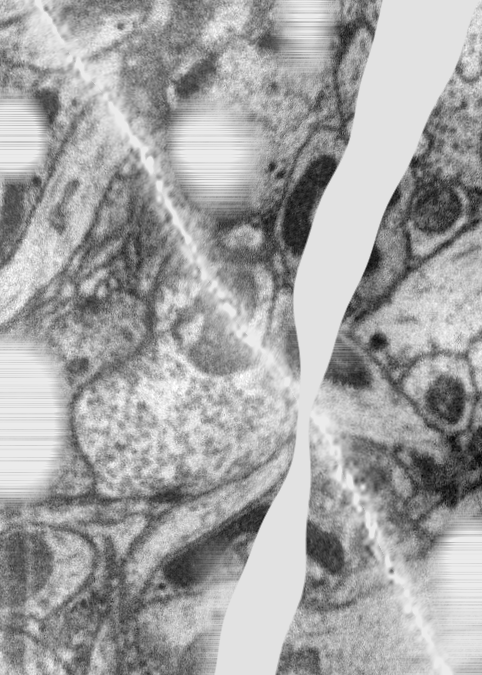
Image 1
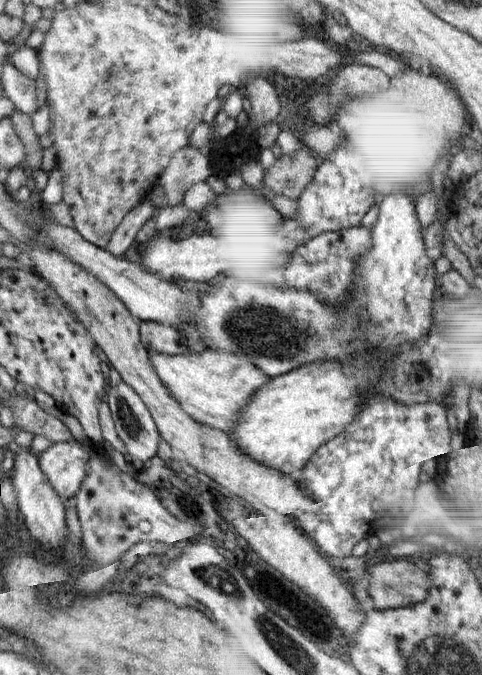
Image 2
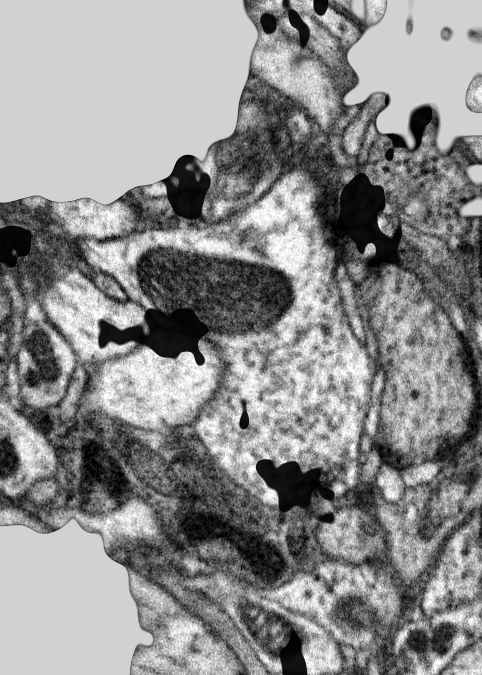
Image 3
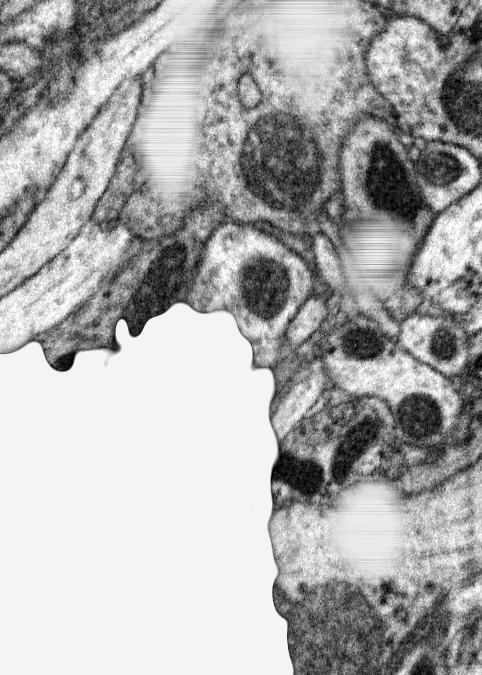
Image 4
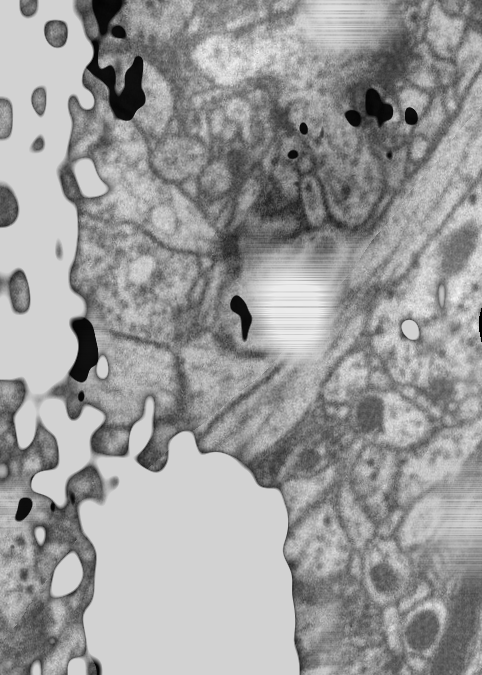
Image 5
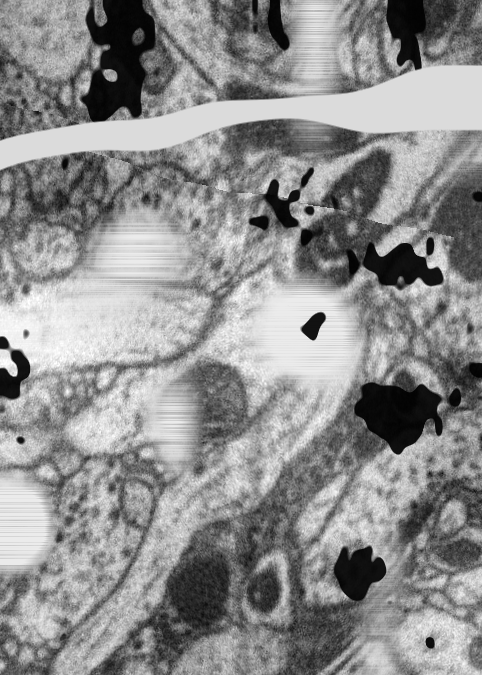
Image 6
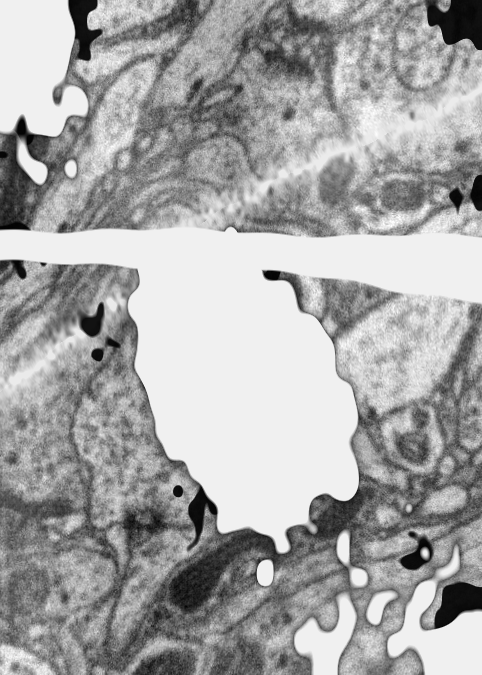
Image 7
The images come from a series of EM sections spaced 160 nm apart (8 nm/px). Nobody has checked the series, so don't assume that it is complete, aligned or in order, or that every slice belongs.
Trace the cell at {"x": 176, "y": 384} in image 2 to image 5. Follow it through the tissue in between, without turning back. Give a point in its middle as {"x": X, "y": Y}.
{"x": 220, "y": 384}

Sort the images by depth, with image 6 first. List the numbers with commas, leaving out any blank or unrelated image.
6, 5, 2, 3, 7, 1, 4

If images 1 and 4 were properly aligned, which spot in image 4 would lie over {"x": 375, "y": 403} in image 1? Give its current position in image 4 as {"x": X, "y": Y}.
{"x": 365, "y": 365}

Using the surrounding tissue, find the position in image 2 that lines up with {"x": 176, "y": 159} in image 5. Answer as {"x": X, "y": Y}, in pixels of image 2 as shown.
{"x": 291, "y": 174}

